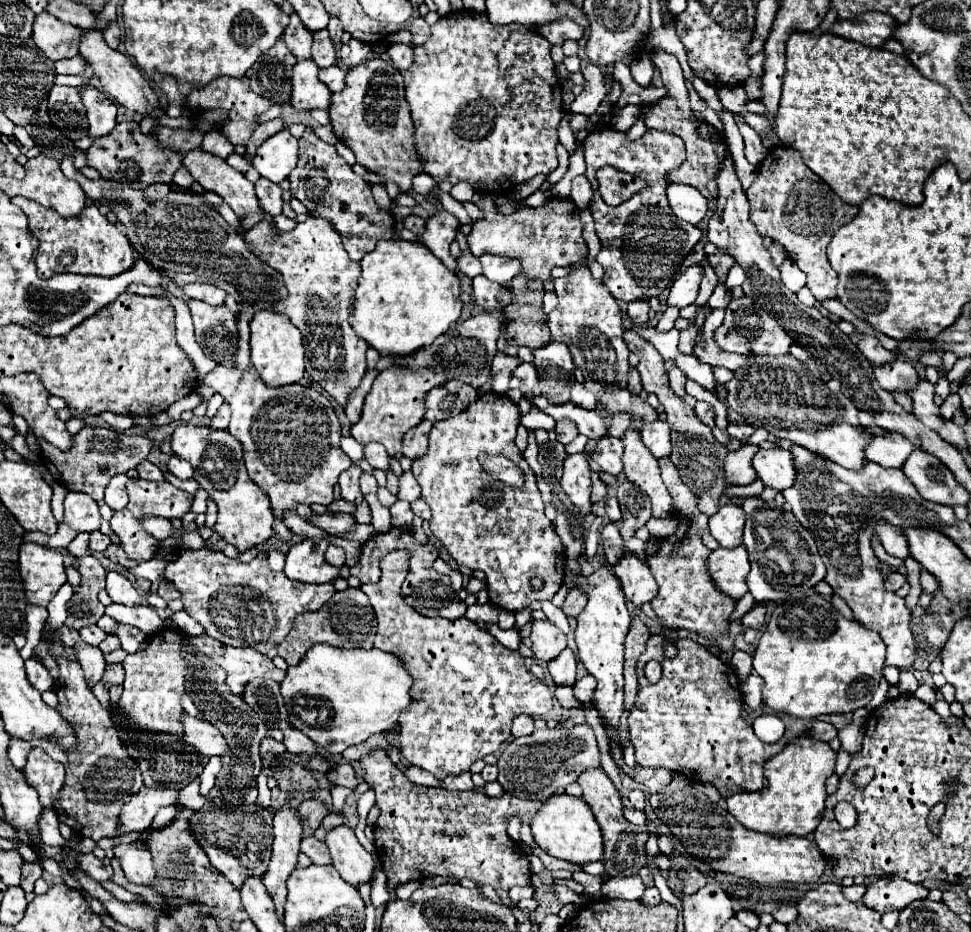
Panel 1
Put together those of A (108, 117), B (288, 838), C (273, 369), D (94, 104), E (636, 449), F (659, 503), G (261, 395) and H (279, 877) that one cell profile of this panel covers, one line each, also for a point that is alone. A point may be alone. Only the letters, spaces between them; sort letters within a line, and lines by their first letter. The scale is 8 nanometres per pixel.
A D
B H
C
E F
G

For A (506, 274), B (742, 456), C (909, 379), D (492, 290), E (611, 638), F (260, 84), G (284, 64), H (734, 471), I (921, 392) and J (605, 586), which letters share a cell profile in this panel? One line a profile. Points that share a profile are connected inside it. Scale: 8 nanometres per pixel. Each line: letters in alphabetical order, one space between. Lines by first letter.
A
B H
C
D
E J
F G
I

